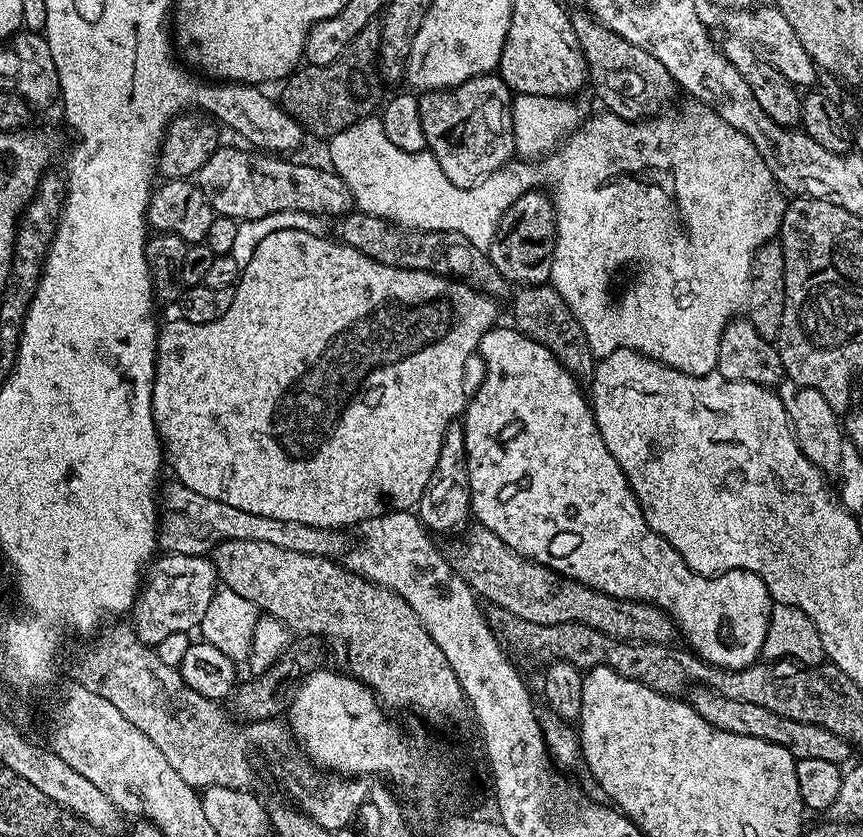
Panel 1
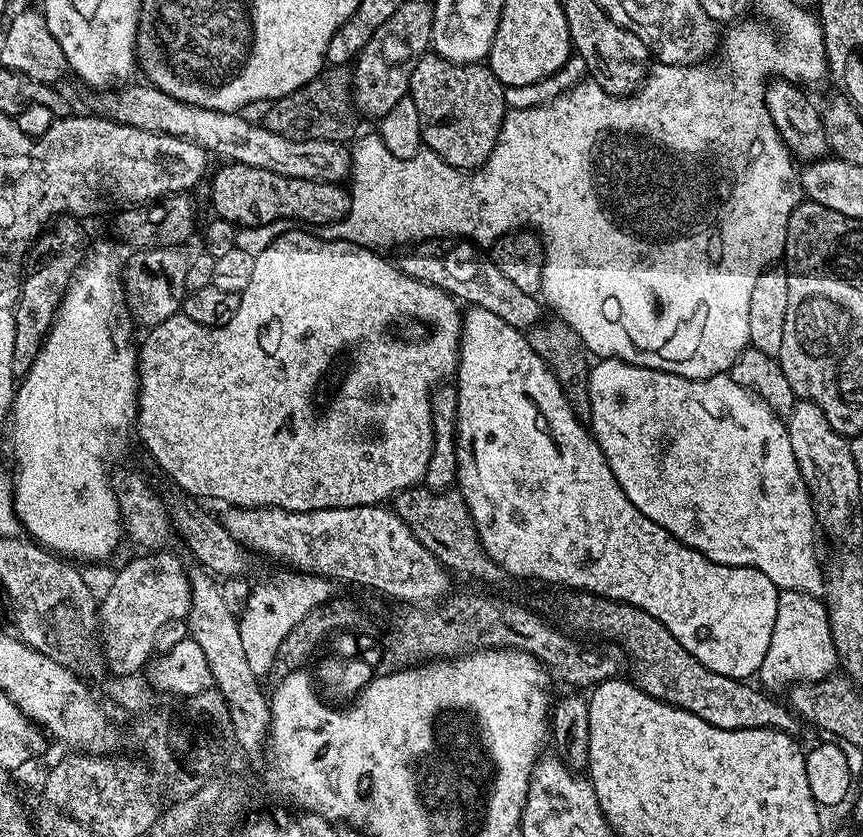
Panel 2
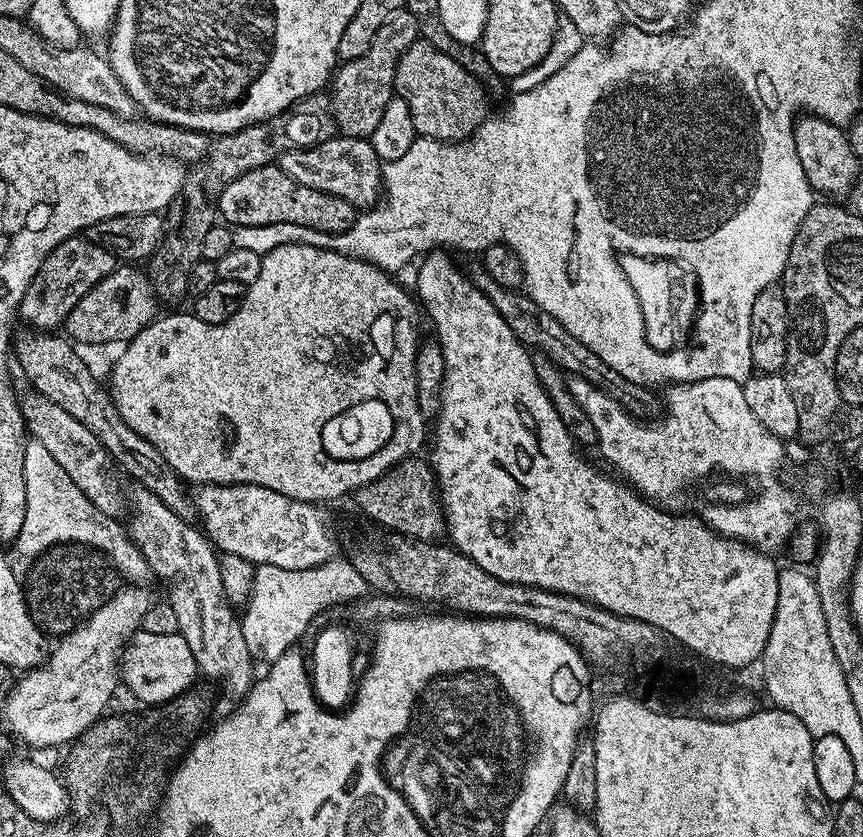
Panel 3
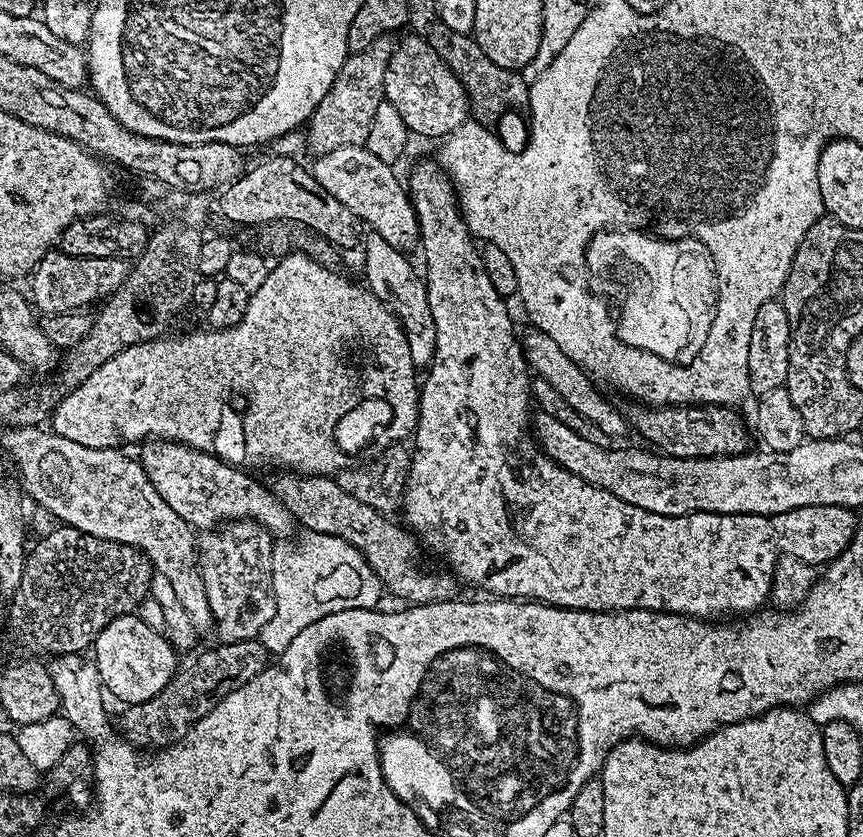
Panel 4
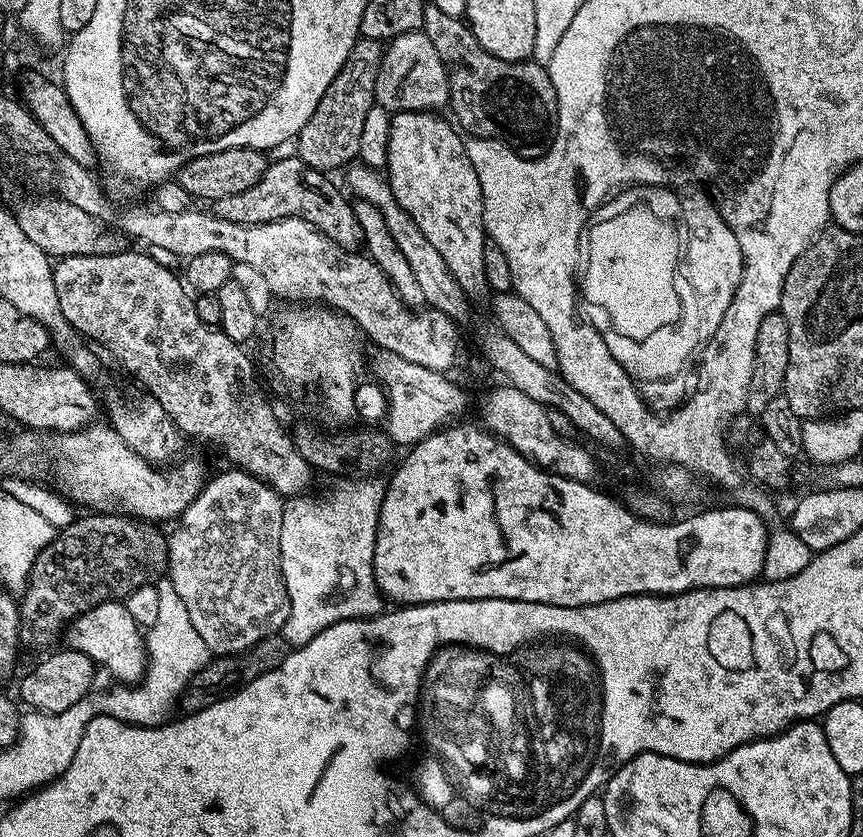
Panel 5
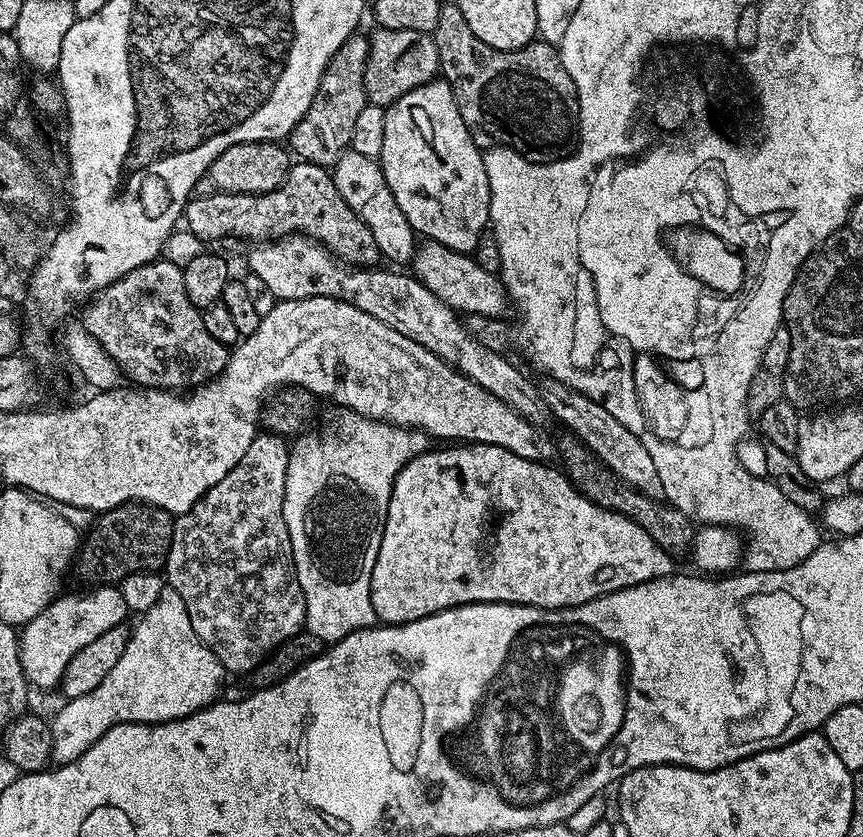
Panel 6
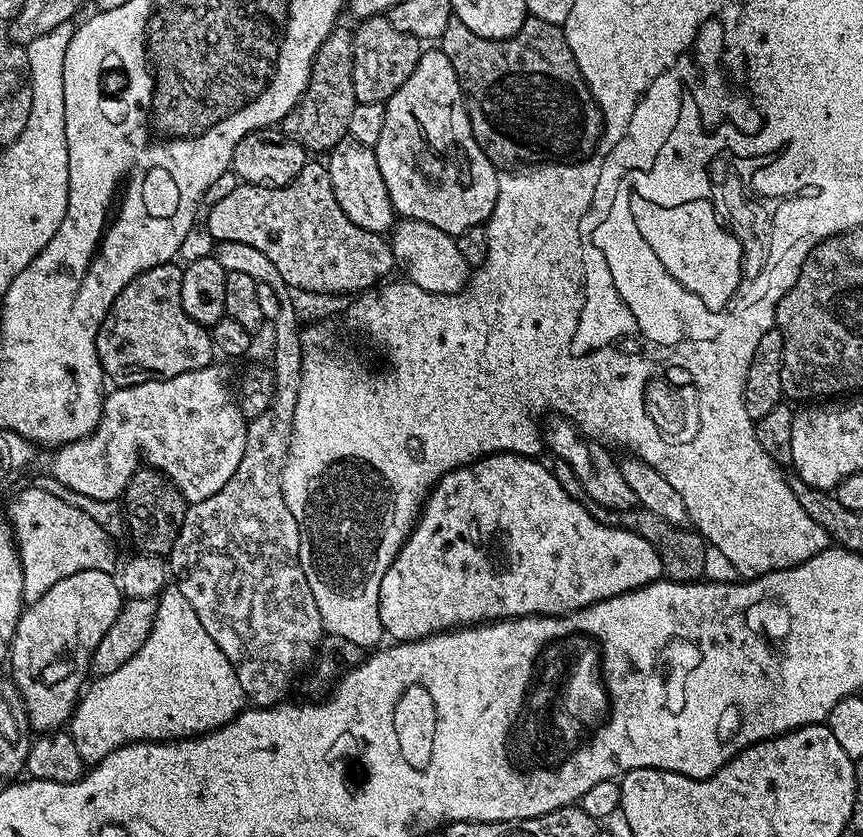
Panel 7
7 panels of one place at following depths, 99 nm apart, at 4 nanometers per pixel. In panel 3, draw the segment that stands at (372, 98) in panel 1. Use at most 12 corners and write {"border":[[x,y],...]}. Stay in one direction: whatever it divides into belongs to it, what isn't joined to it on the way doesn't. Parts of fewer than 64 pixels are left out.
{"border":[[323,91],[215,137],[165,211],[157,295],[188,292],[234,178],[337,135]]}

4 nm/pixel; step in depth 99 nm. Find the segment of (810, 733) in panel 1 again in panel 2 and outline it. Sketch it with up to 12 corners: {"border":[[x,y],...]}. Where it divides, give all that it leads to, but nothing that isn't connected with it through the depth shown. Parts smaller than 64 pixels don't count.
{"border":[[568,590],[573,633],[615,644],[631,683],[722,730],[799,733],[755,683],[706,670],[658,618]]}

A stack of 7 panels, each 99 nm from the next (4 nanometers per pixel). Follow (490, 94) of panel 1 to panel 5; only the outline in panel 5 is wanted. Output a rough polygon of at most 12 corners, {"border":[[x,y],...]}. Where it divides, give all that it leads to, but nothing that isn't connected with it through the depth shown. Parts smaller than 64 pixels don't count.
{"border":[[423,30],[384,49],[376,103],[427,112],[449,103],[448,75]]}

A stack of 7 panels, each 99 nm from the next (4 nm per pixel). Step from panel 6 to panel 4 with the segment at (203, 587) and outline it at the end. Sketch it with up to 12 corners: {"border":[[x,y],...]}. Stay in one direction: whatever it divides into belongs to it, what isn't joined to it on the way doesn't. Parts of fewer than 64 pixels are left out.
{"border":[[233,520],[198,540],[215,635],[274,618],[274,537]]}

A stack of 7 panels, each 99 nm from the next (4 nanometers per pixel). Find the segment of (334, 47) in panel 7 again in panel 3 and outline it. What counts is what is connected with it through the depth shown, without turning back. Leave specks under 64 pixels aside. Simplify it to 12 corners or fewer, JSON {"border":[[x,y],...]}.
{"border":[[405,7],[330,81],[339,135],[371,137],[419,36]]}

